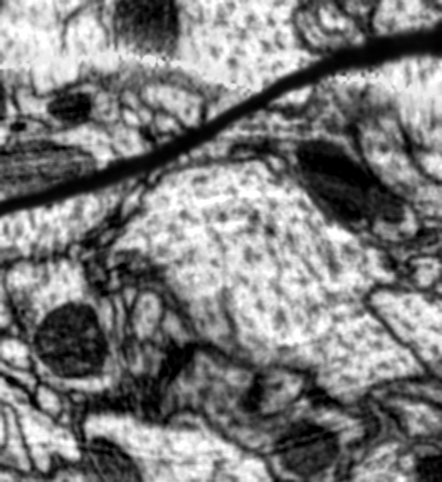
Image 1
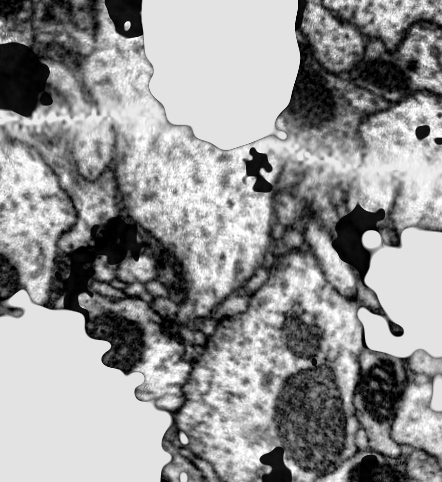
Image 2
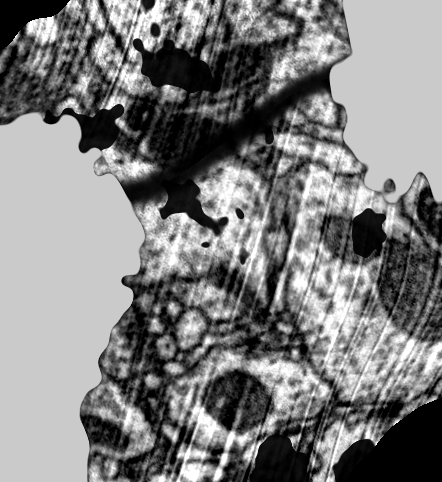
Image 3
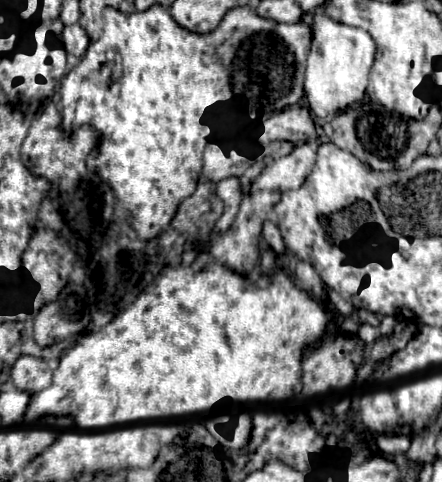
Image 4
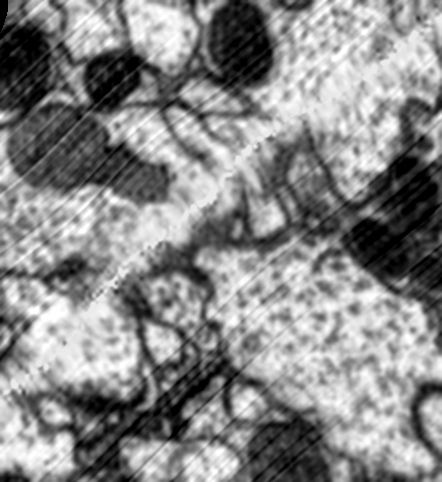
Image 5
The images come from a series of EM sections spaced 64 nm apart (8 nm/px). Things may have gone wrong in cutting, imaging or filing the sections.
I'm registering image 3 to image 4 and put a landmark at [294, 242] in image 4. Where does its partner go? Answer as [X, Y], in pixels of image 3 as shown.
[290, 189]

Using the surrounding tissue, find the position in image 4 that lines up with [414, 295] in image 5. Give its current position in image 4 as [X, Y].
[84, 335]

